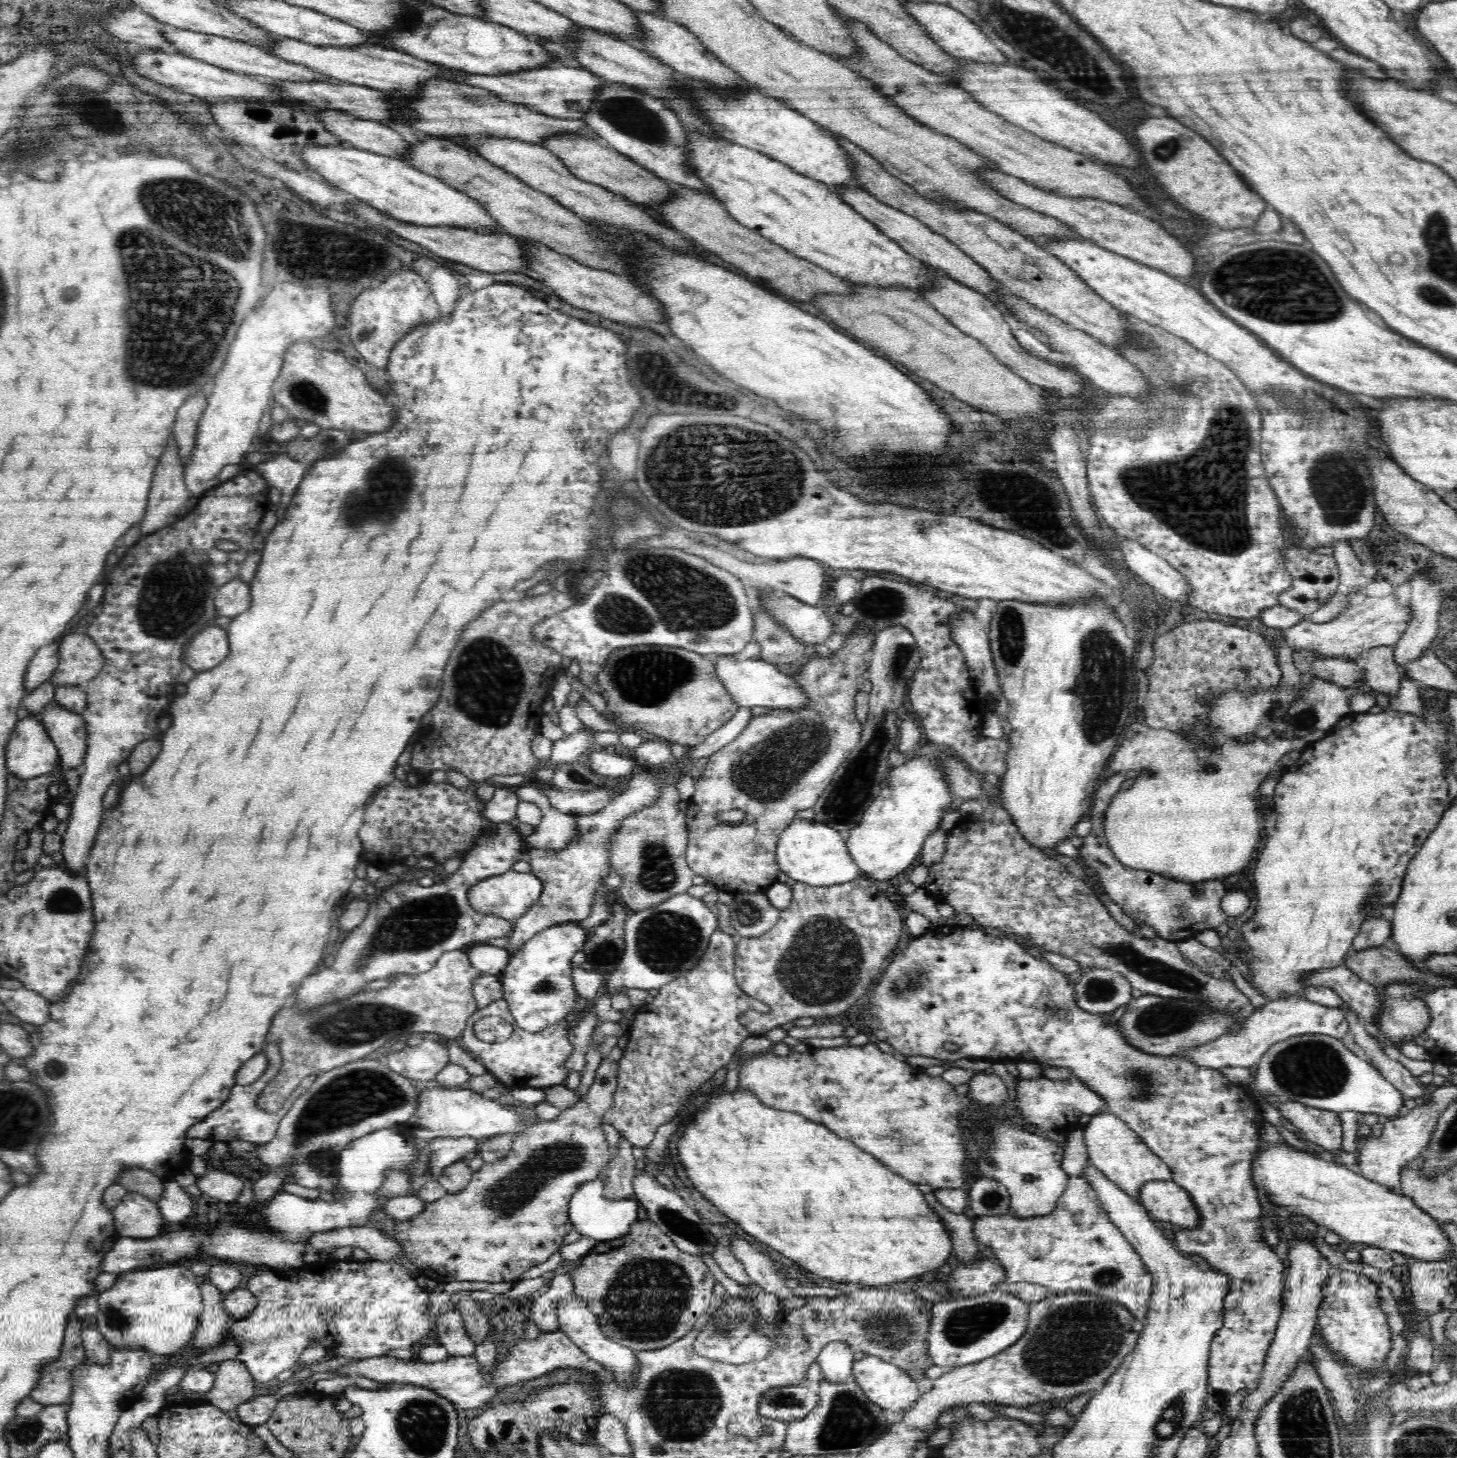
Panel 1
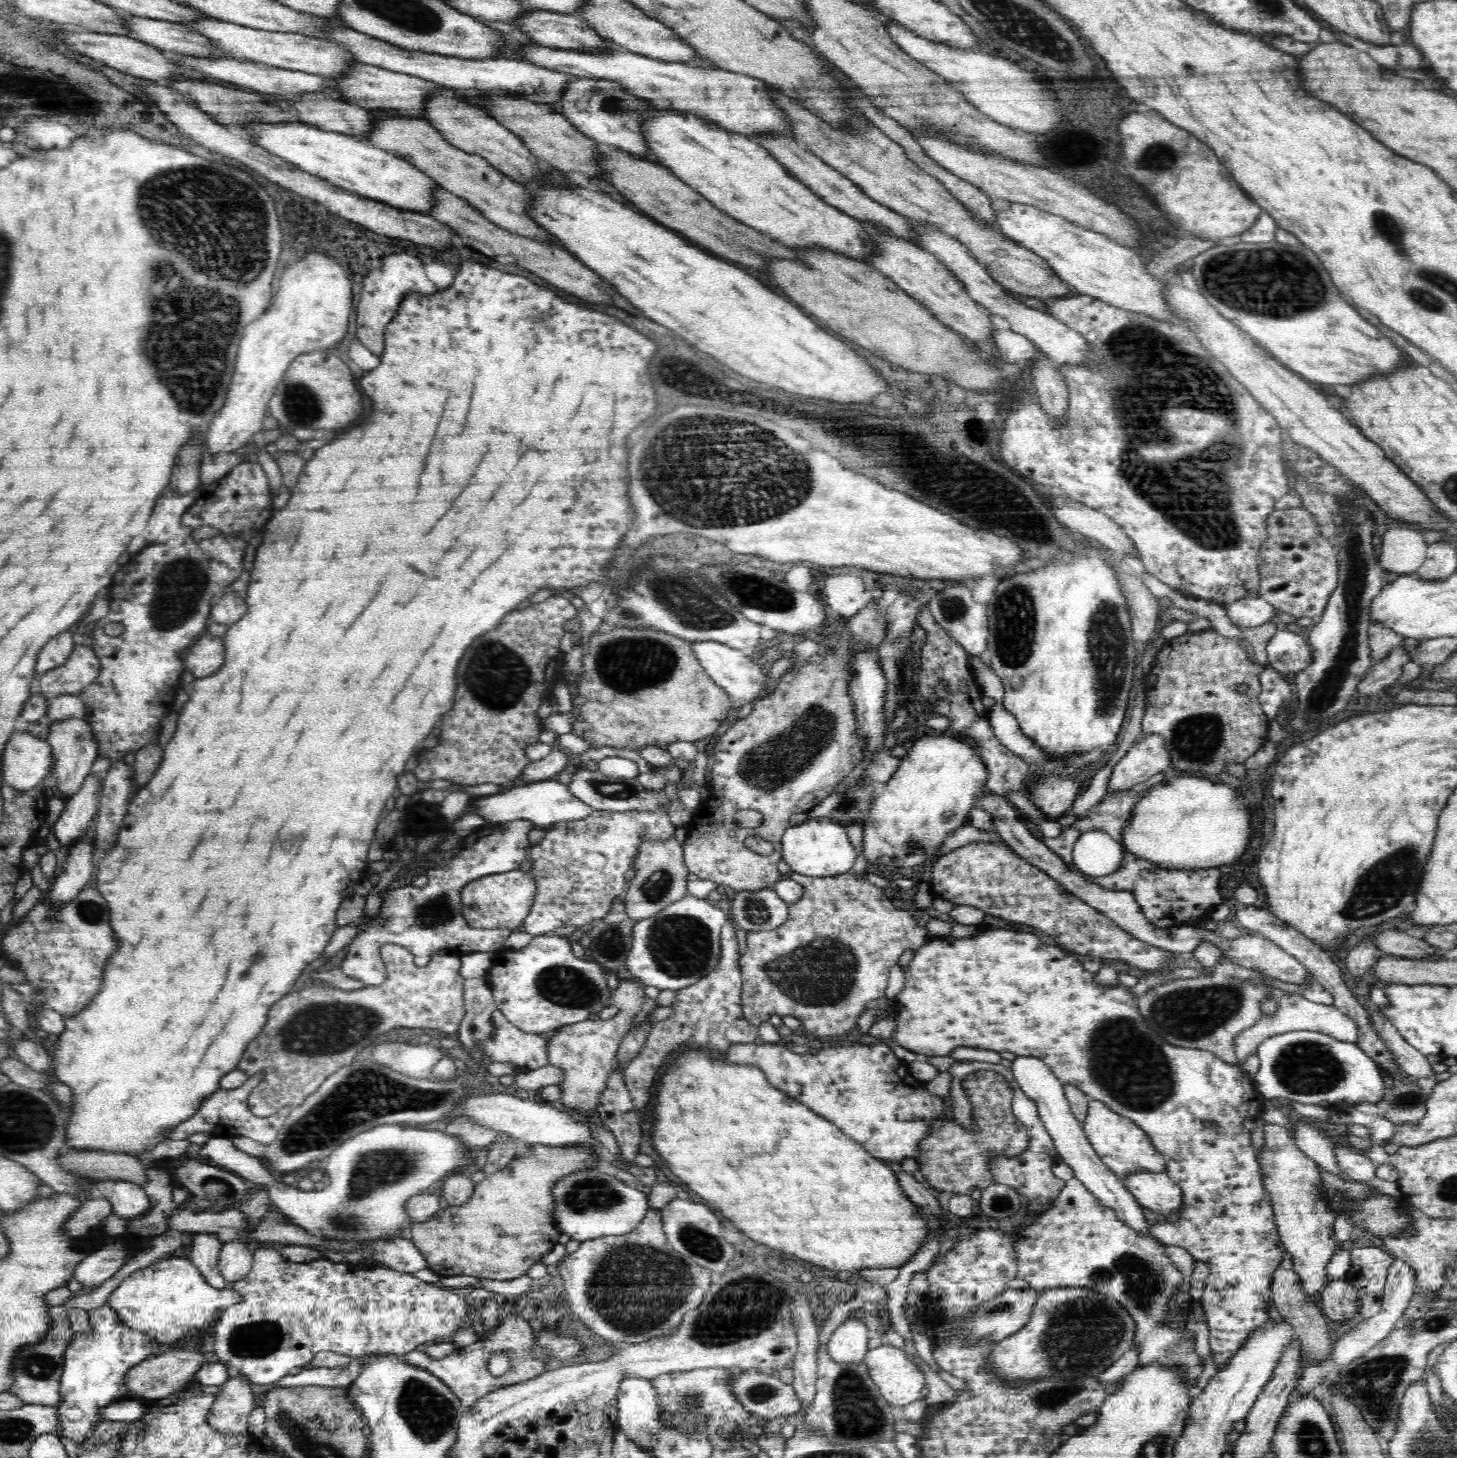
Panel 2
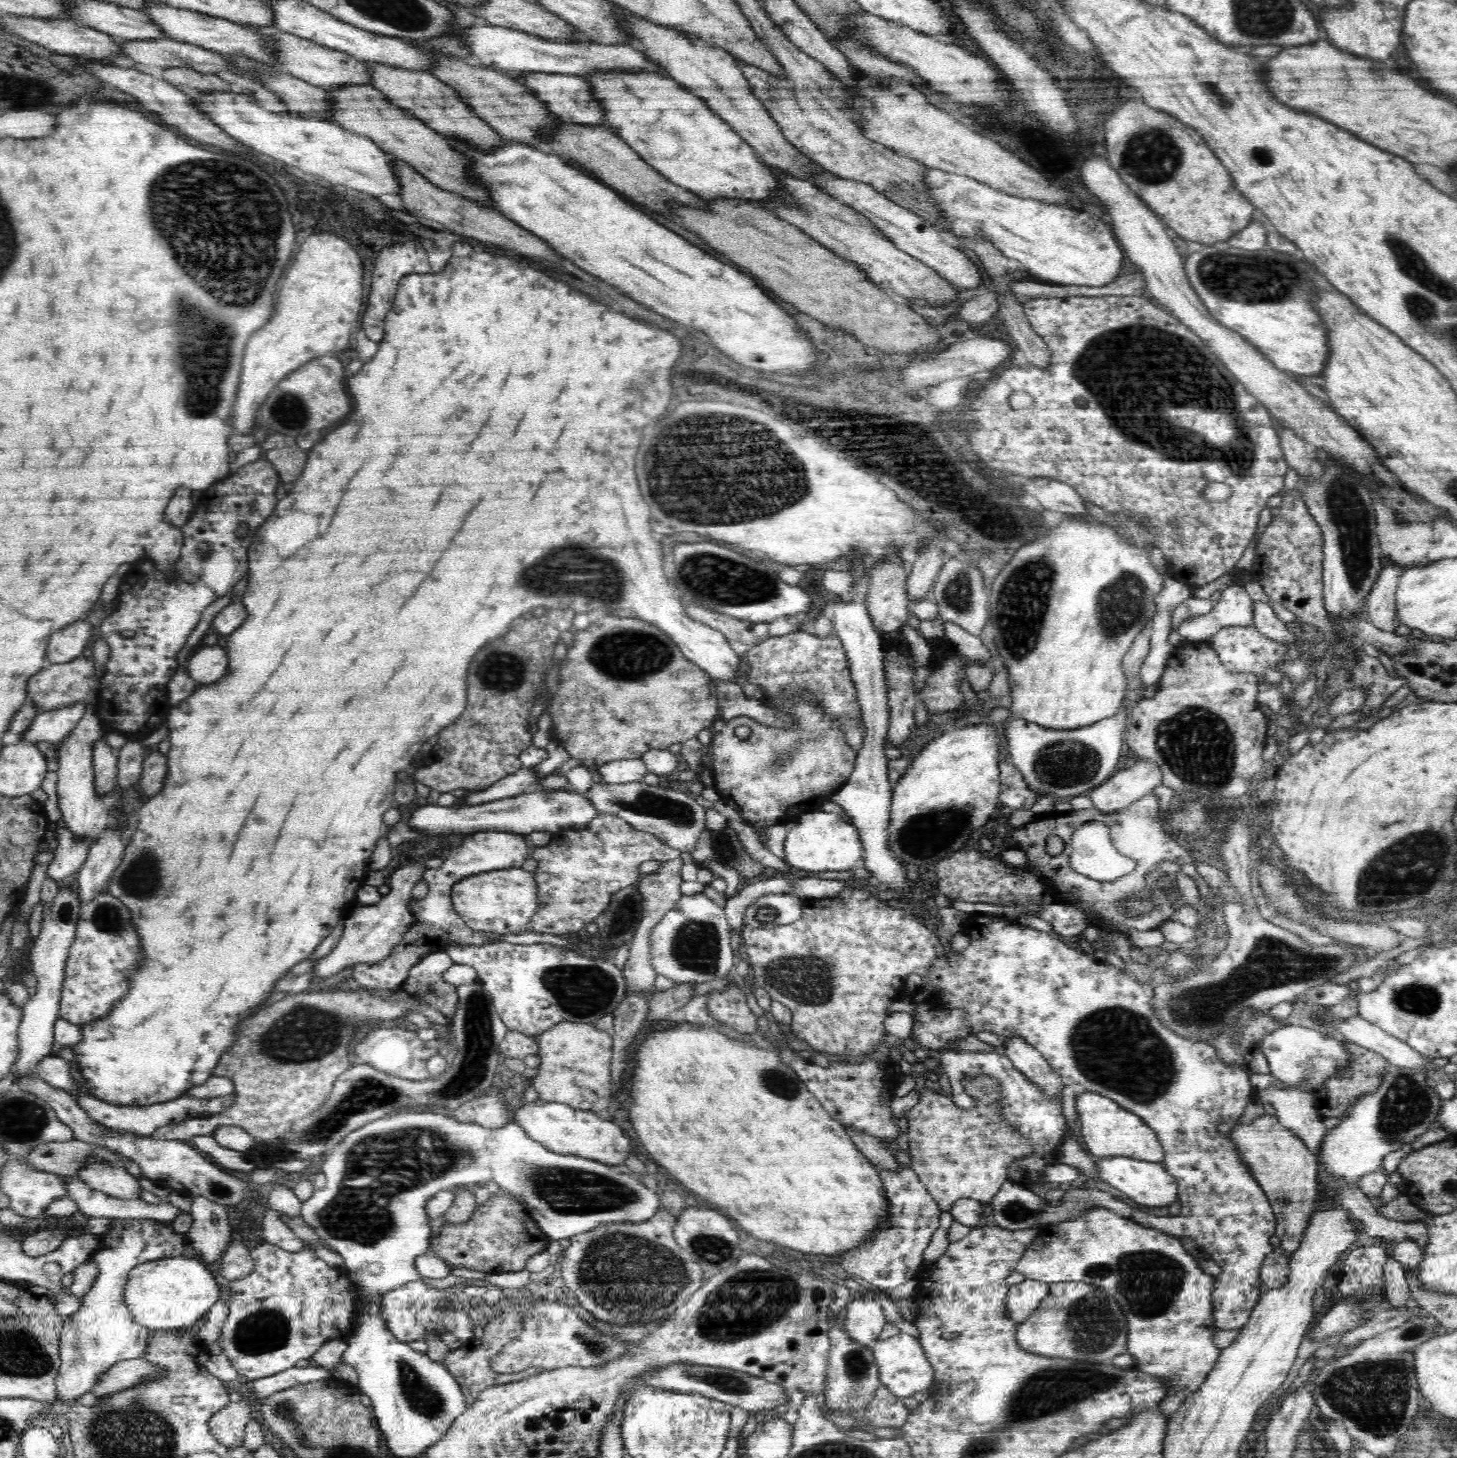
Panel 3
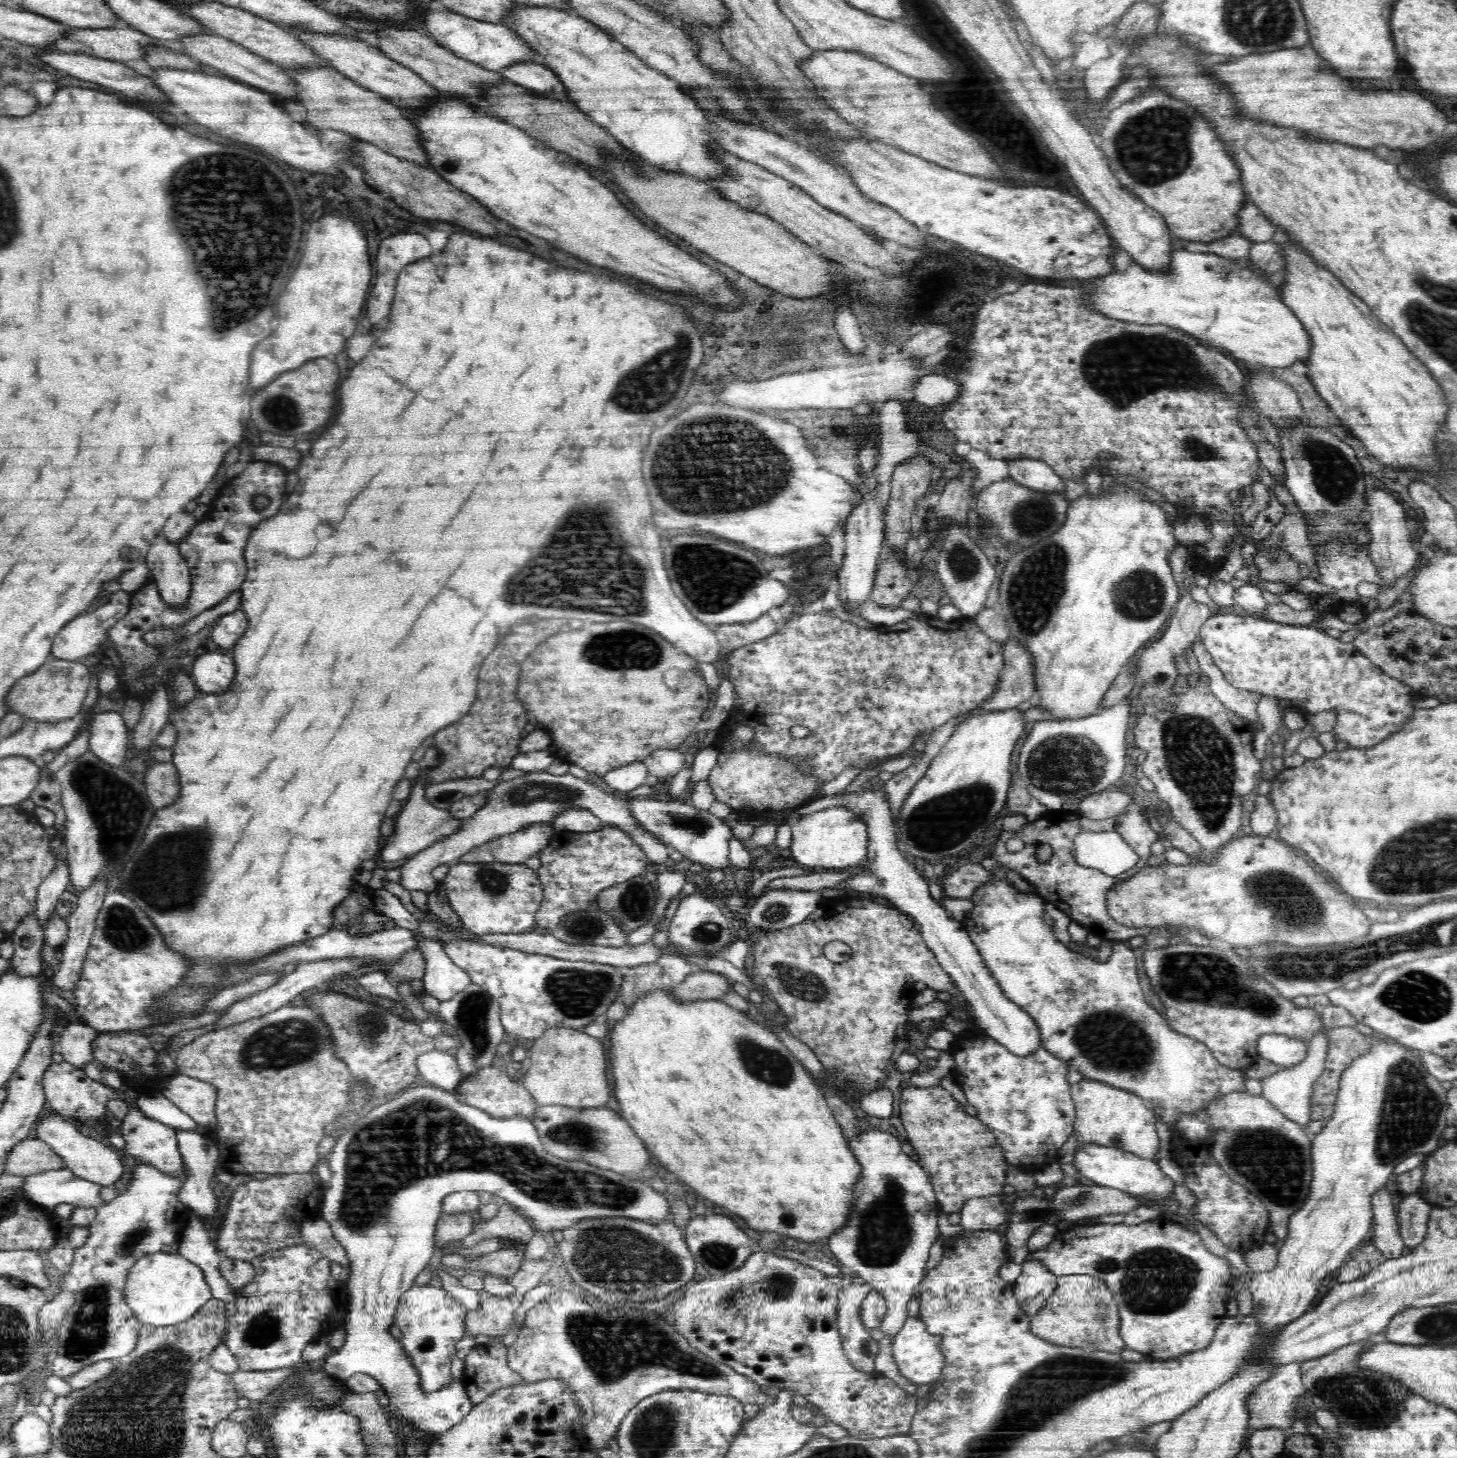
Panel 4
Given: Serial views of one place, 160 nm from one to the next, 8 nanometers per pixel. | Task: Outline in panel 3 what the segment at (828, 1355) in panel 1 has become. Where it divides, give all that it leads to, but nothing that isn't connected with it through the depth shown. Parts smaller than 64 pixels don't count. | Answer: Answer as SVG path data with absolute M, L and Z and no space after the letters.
M855 1295L844 1307L842 1327L854 1341L872 1346L887 1322L882 1311L880 1303L870 1296Z

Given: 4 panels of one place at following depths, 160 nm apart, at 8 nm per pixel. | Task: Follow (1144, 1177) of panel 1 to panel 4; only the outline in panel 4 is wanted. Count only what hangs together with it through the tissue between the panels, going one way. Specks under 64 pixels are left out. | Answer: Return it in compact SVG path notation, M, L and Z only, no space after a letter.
M1081 1079L1071 1086L1075 1106L1075 1131L1080 1144L1098 1144L1132 1152L1144 1159L1153 1159L1159 1150L1152 1108L1134 1092L1102 1083L1098 1080Z

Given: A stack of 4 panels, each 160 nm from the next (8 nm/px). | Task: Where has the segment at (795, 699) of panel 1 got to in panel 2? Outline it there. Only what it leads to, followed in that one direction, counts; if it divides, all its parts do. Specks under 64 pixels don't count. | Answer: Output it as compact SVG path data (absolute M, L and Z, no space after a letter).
M712 640L694 642L691 646L692 653L698 658L698 663L704 668L708 677L725 690L732 704L732 712L720 728L705 743L701 744L702 749L708 755L708 765L711 766L711 763L715 759L714 746L718 739L725 733L725 730L730 728L738 720L740 708L745 704L754 702L756 699L761 699L766 695L772 694L775 682L769 678L769 675L764 674L761 662L753 662L749 658L748 651L736 650L726 644L722 644L722 642Z

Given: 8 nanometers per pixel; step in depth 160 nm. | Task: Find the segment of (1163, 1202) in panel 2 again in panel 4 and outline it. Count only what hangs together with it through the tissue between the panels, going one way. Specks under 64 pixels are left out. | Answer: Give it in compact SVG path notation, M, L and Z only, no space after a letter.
M1081 1144L1074 1156L1074 1167L1082 1176L1086 1176L1102 1187L1116 1188L1134 1197L1146 1200L1166 1199L1174 1192L1175 1183L1165 1175L1157 1163L1151 1159L1144 1159L1132 1152L1125 1152L1119 1148L1099 1146L1098 1144Z

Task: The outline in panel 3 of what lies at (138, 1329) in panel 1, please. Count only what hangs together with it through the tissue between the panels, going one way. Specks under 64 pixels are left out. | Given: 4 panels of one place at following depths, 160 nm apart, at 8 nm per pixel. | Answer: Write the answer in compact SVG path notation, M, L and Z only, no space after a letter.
M176 1256L146 1262L129 1272L124 1286L124 1302L134 1321L152 1331L186 1330L200 1322L214 1301L225 1296L208 1267L198 1258Z

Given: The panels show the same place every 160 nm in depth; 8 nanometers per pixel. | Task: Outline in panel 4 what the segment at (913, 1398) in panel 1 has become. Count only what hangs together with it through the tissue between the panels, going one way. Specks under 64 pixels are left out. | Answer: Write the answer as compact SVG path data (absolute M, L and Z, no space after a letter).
M919 1316L907 1318L892 1340L892 1350L898 1371L913 1384L913 1389L920 1384L932 1386L944 1368L939 1336L928 1332Z

